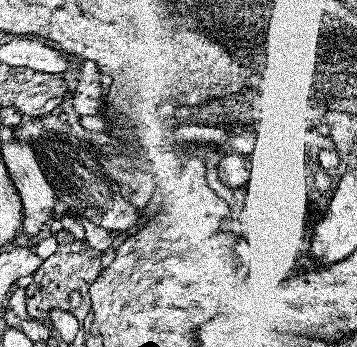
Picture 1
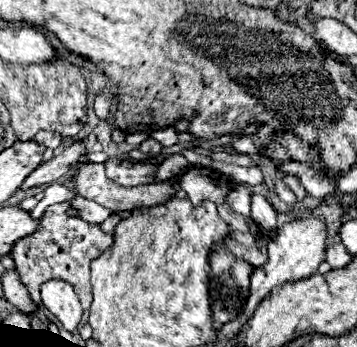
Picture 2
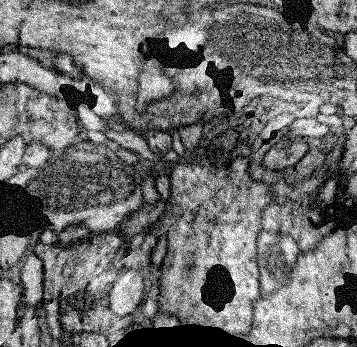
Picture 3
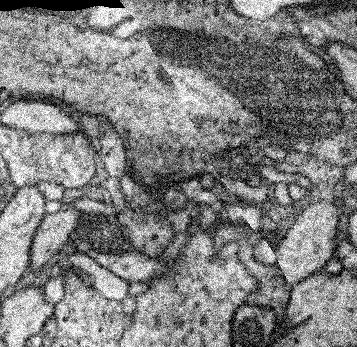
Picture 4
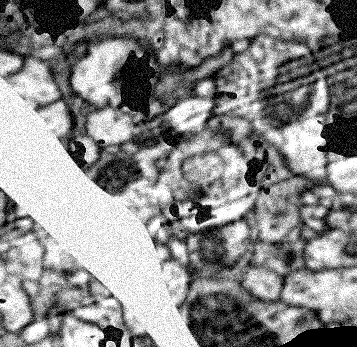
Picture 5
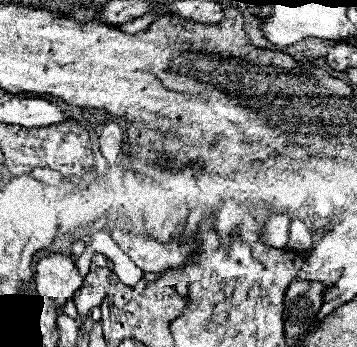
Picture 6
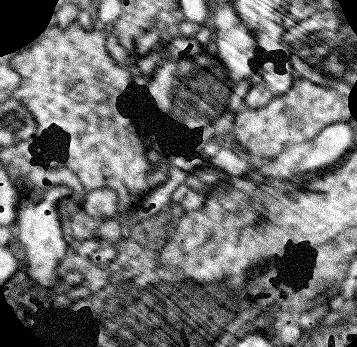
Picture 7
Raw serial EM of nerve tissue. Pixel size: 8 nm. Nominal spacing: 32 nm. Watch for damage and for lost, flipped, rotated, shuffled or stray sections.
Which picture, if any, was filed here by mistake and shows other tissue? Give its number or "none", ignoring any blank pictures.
5

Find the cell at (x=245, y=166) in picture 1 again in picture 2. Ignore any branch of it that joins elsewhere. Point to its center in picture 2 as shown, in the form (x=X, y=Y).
(x=239, y=201)

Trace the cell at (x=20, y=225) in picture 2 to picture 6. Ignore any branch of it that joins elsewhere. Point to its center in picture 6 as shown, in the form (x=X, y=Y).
(x=56, y=280)

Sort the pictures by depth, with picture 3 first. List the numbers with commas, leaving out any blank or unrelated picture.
3, 7, 1, 4, 6, 2

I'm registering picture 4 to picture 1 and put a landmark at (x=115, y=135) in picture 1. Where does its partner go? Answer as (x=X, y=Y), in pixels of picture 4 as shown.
(x=146, y=194)

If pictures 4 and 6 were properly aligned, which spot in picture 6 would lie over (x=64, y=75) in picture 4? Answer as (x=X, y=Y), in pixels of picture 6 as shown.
(x=61, y=72)

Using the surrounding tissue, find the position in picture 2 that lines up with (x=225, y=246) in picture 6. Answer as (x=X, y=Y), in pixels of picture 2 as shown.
(x=194, y=198)

